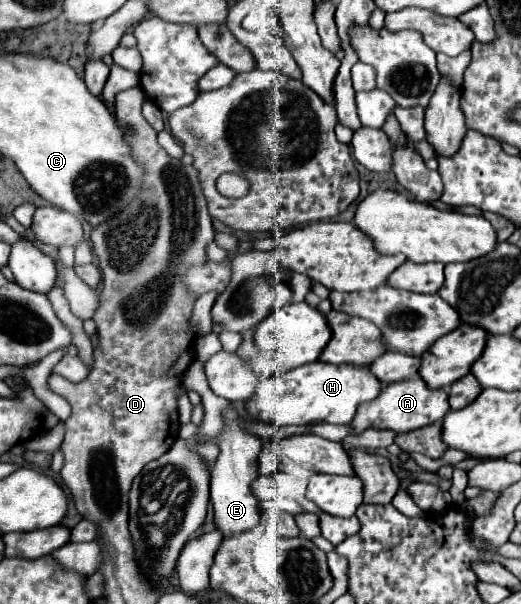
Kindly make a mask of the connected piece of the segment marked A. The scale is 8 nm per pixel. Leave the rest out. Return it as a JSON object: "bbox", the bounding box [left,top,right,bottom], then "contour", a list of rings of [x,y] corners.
{"bbox":[350,378,450,434],"contour":[[[418,378],[400,380],[394,384],[384,386],[382,394],[374,402],[366,402],[358,408],[354,422],[350,424],[354,428],[354,434],[360,434],[366,428],[388,428],[396,434],[410,432],[414,428],[422,428],[428,424],[434,424],[436,420],[442,420],[442,416],[450,410],[448,404],[448,392],[446,390],[430,390],[426,382]]]}

